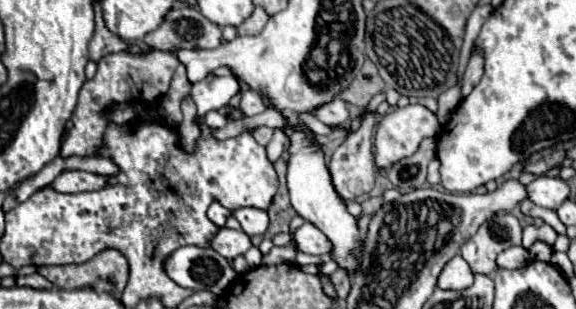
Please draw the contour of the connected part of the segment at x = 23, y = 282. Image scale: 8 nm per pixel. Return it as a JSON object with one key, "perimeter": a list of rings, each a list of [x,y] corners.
{"perimeter":[[[38,273],[28,275],[28,277],[18,277],[16,283],[18,283],[18,287],[32,287],[32,289],[52,289],[54,287],[48,279],[44,279]]]}

